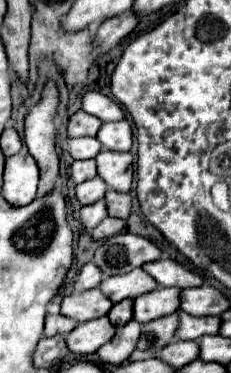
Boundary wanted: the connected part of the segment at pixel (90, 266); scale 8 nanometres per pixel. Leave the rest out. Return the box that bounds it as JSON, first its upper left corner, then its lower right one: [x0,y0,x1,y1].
[74,263,102,293]

